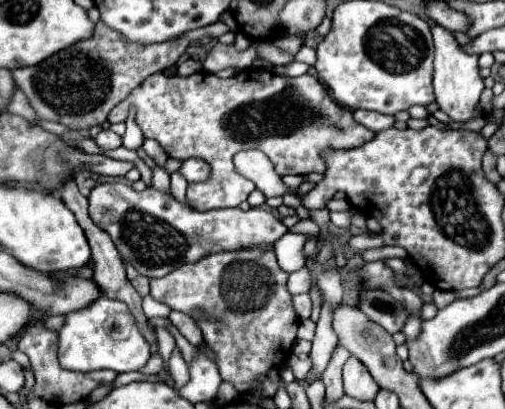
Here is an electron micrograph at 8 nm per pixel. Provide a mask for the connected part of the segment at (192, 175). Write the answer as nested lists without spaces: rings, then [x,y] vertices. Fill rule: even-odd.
[[[187,159],[183,161],[179,173],[189,181],[189,183],[197,183],[201,179],[205,179],[205,175],[209,175],[209,165],[201,159]]]

